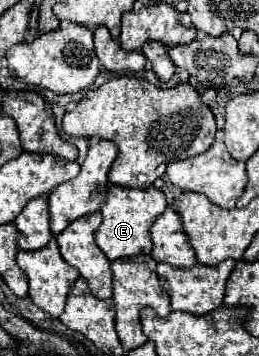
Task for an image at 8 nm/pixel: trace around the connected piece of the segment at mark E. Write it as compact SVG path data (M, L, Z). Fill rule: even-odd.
M119 185L111 187L105 199L105 205L101 207L103 223L95 233L95 241L99 249L111 261L121 257L131 257L131 255L149 255L153 249L149 227L165 211L165 207L167 207L165 195L155 187L149 187L149 189L131 189L131 187L119 187Z

